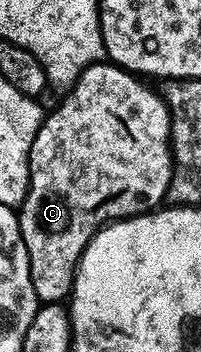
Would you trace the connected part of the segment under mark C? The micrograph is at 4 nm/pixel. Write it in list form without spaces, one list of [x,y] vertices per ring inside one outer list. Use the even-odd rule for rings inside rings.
[[[100,61],[83,70],[83,75],[66,92],[63,104],[55,112],[44,118],[41,129],[31,146],[29,152],[29,169],[31,170],[31,184],[27,187],[27,195],[22,201],[21,210],[18,212],[21,237],[27,246],[29,261],[31,262],[31,276],[33,277],[33,289],[37,293],[40,304],[57,303],[66,300],[71,294],[71,286],[75,280],[75,269],[79,265],[79,258],[83,250],[89,245],[95,232],[108,221],[116,219],[130,219],[132,215],[142,215],[154,211],[167,198],[167,190],[171,184],[171,174],[175,168],[173,152],[171,149],[171,111],[167,108],[166,98],[159,95],[151,87],[146,87],[140,76],[116,67],[110,61]]]

